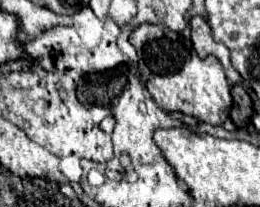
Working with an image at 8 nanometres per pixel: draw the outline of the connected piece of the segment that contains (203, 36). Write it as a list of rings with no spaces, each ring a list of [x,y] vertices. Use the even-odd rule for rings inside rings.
[[[194,16],[190,20],[190,28],[192,28],[192,36],[190,38],[192,38],[192,44],[194,44],[196,52],[198,52],[198,56],[200,58],[206,58],[210,54],[216,56],[222,62],[224,70],[226,70],[228,82],[230,84],[240,84],[242,78],[240,78],[240,74],[230,64],[230,52],[228,52],[228,48],[224,44],[220,44],[220,42],[214,42],[212,30],[208,28],[208,22],[204,18],[200,18],[200,16]]]

